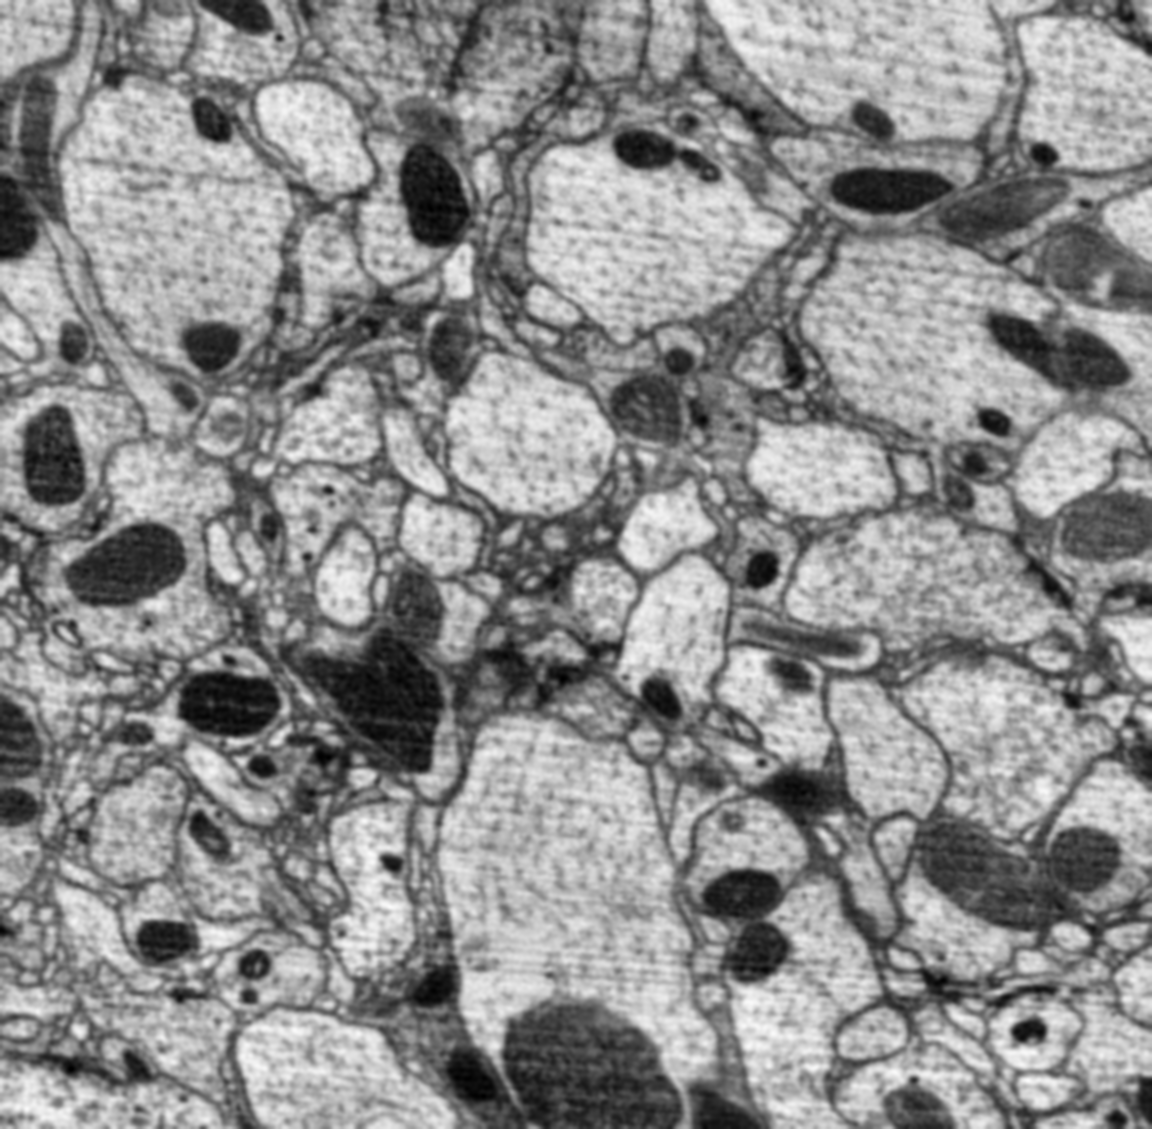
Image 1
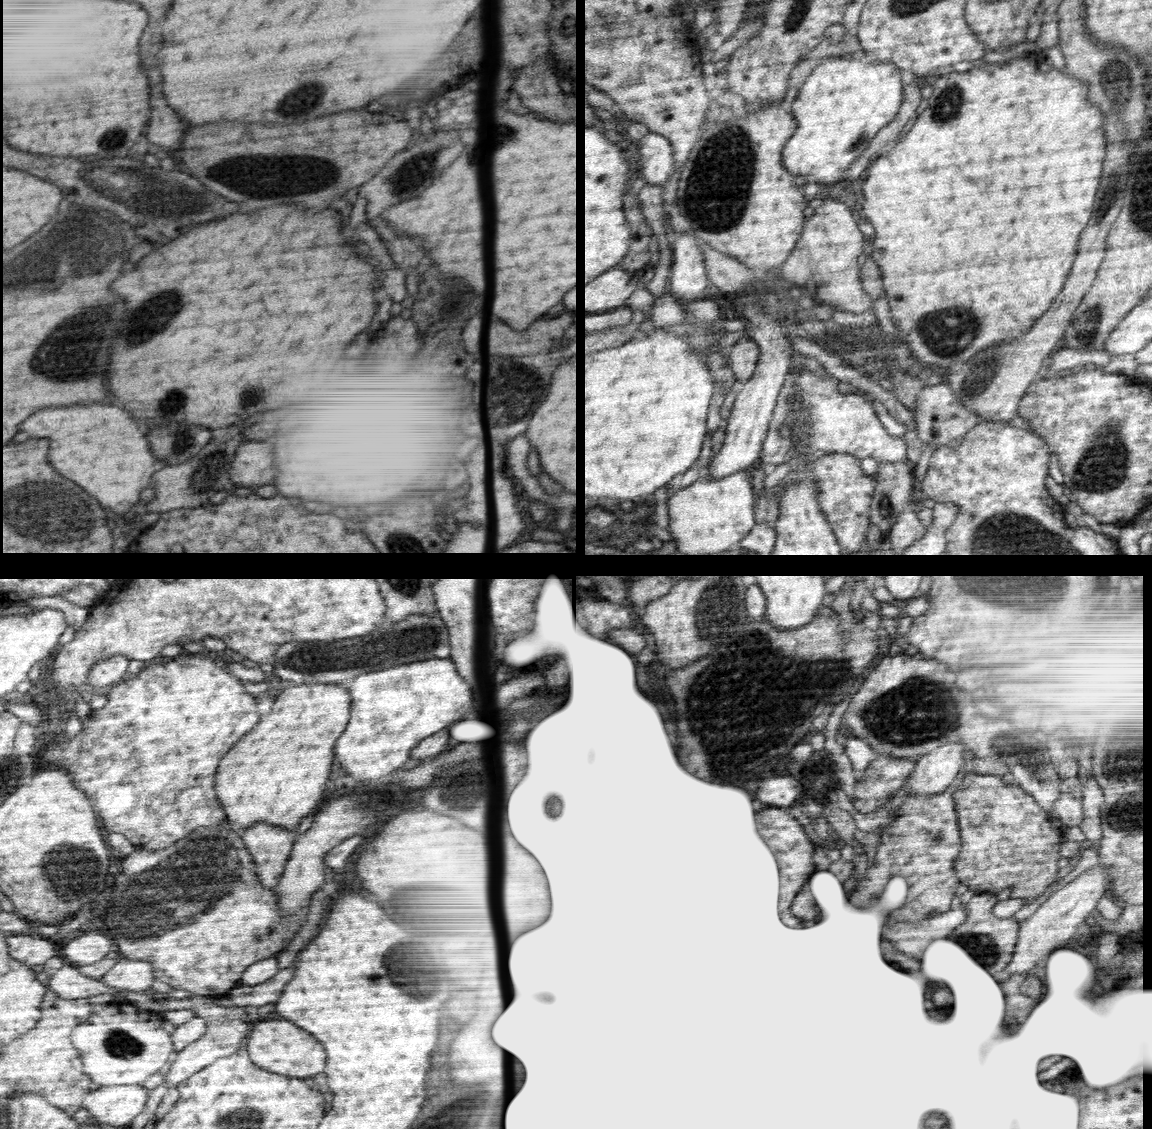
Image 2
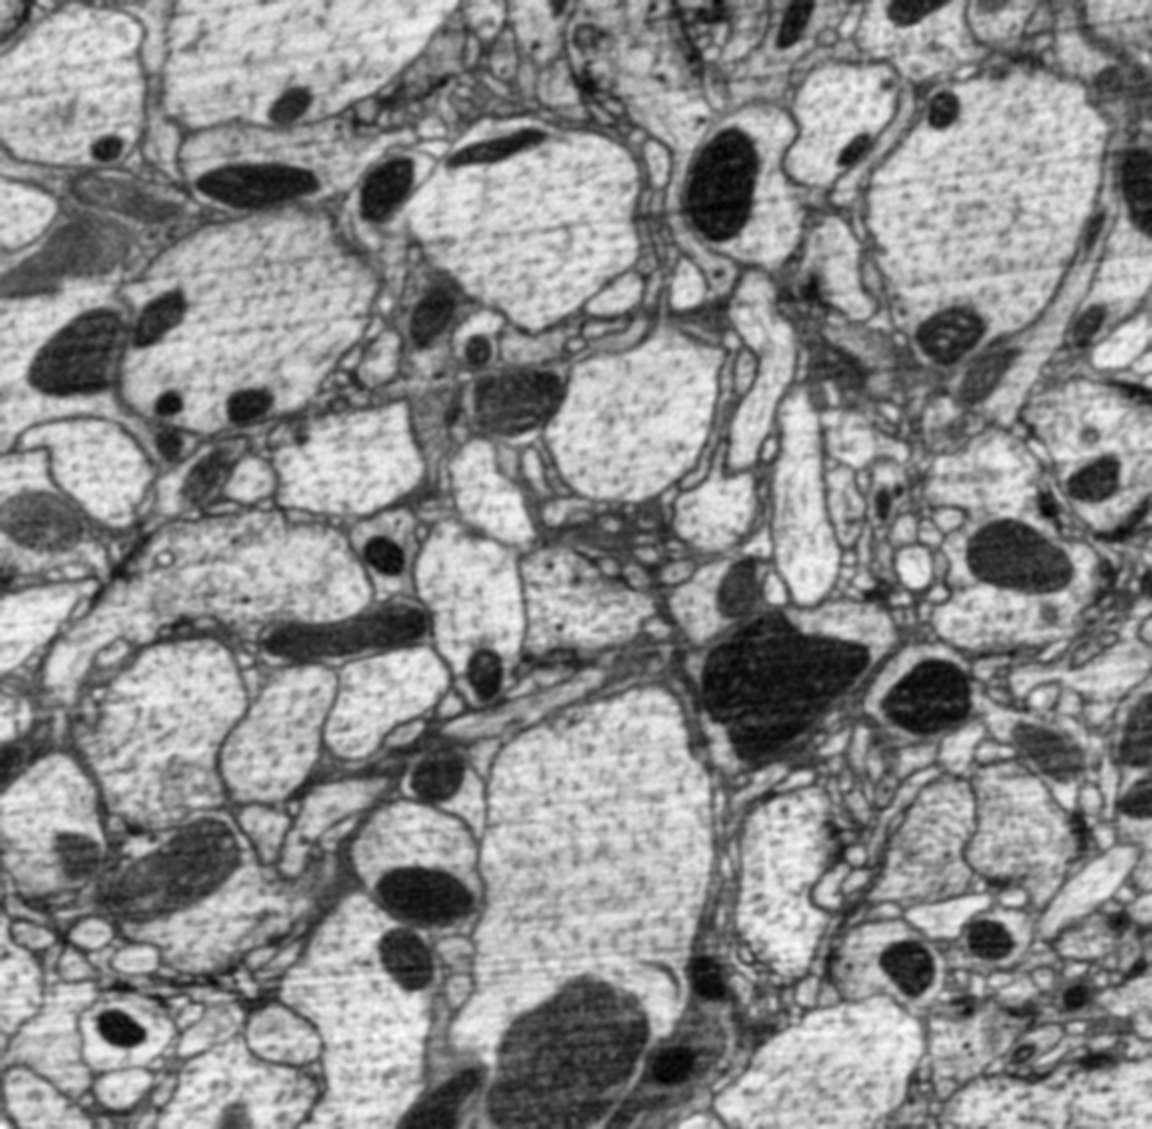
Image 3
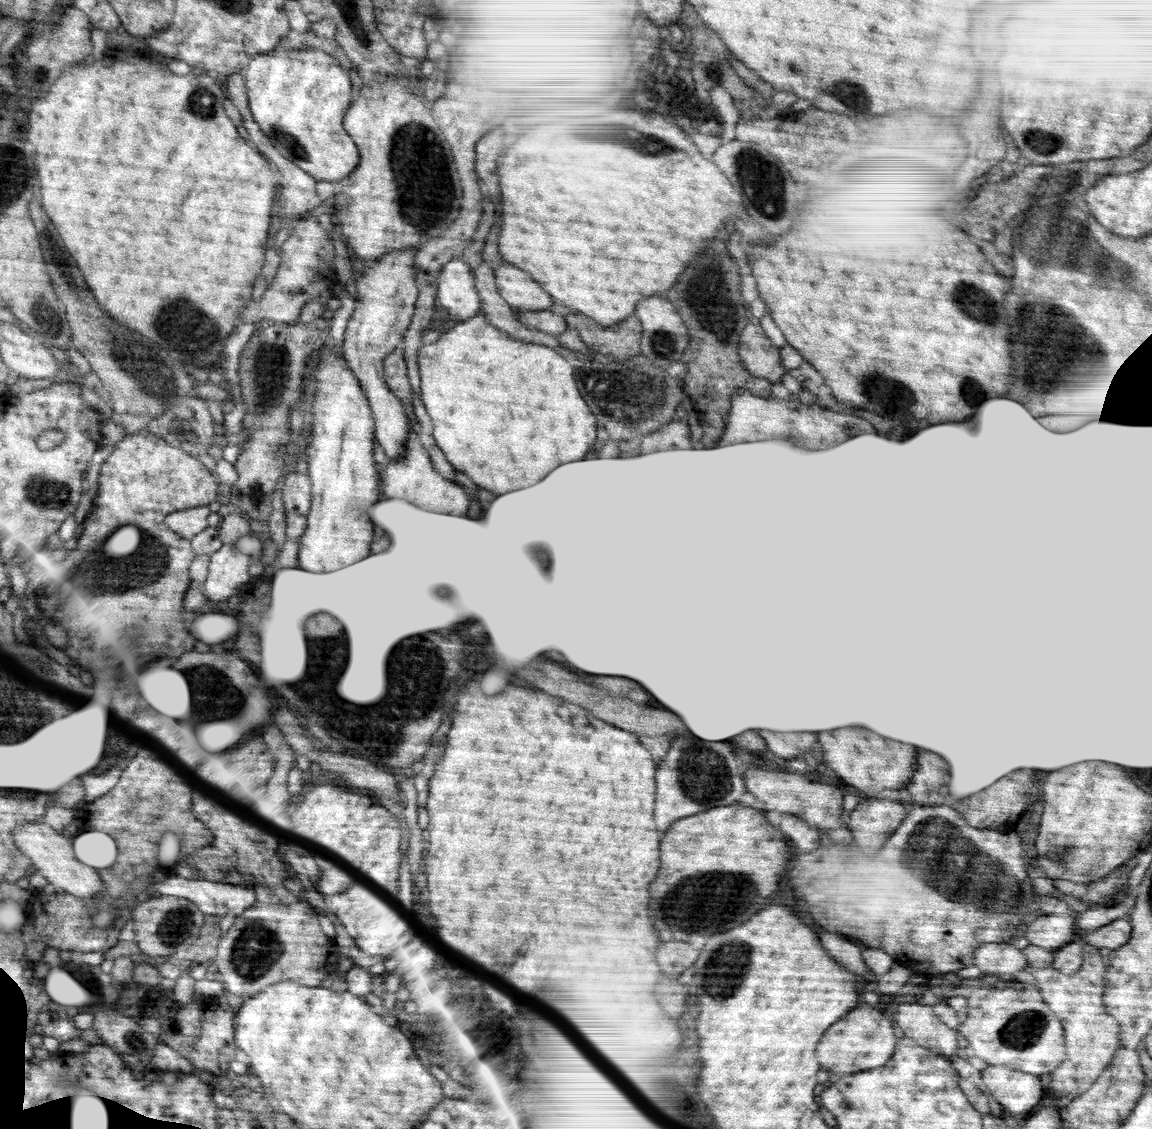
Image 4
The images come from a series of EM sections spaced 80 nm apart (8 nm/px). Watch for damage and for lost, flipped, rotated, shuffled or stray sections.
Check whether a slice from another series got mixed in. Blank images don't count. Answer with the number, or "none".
none

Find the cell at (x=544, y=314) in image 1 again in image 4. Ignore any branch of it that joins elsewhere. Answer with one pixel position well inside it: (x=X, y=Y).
(x=517, y=287)

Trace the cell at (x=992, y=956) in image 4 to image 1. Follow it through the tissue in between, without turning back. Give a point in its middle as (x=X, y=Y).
(x=1028, y=962)

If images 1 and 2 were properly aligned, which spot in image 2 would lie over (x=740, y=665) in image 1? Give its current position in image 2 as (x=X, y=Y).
(x=435, y=679)

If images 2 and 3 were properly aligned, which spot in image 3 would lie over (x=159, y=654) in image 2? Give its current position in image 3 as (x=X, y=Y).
(x=156, y=640)

